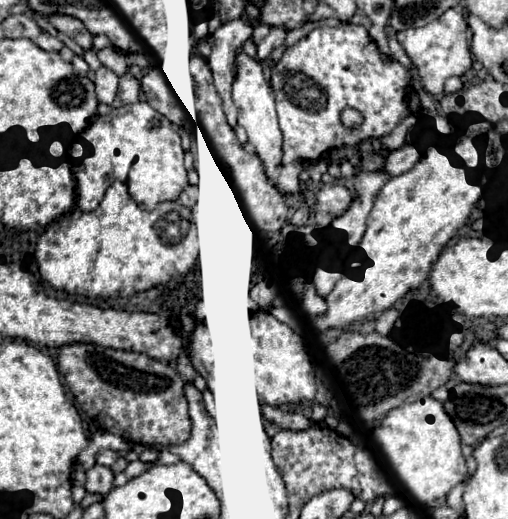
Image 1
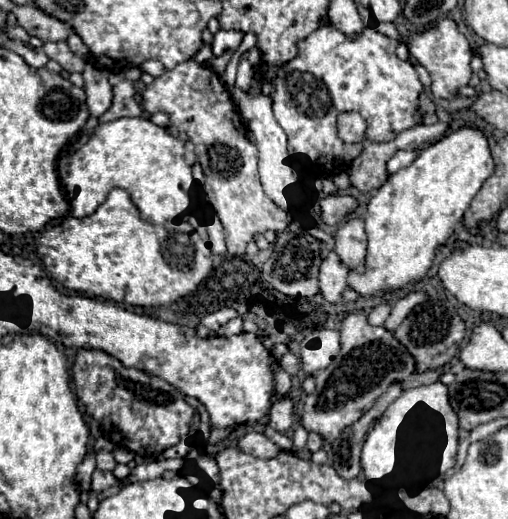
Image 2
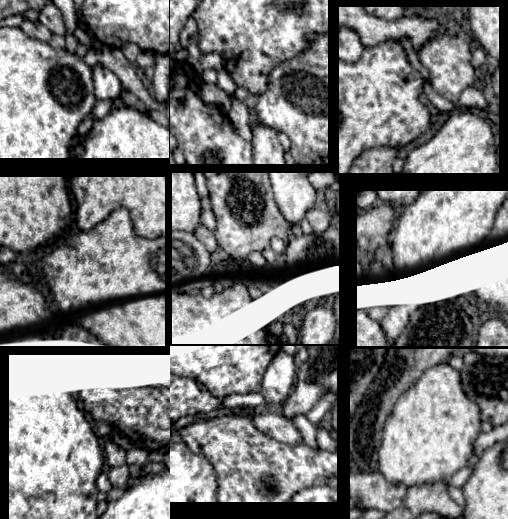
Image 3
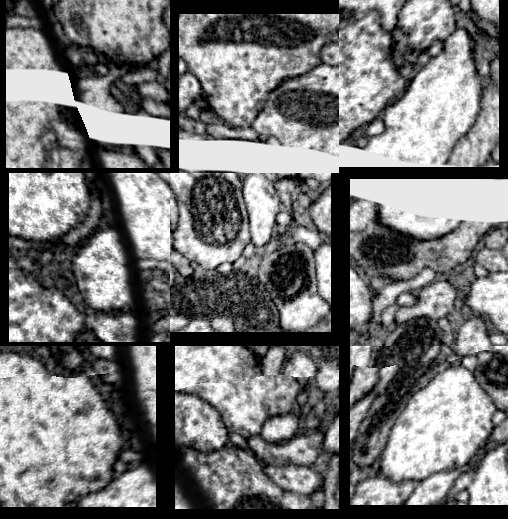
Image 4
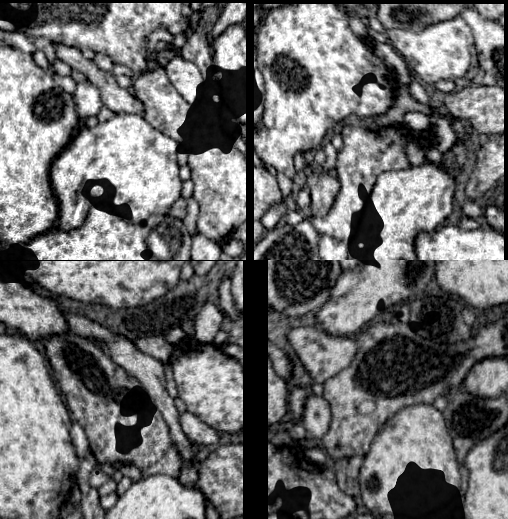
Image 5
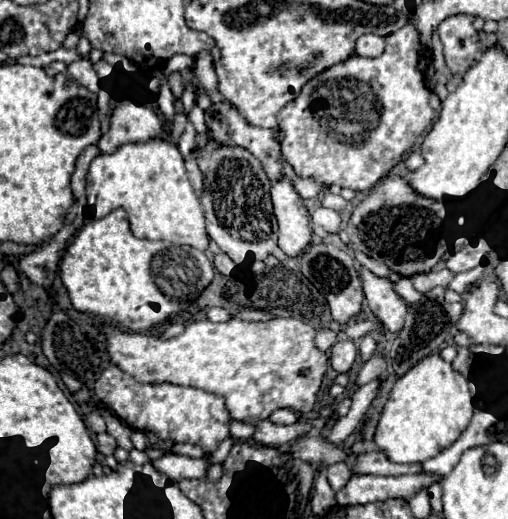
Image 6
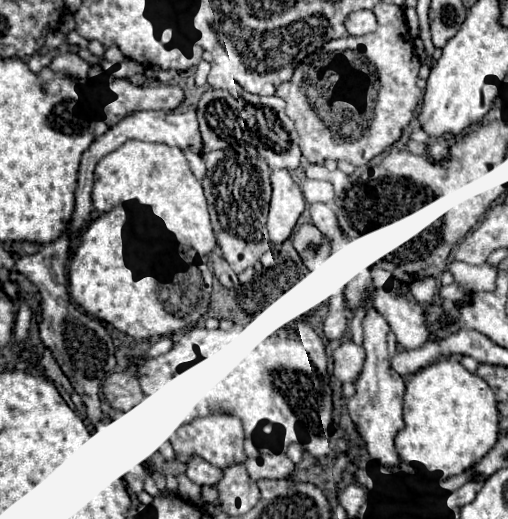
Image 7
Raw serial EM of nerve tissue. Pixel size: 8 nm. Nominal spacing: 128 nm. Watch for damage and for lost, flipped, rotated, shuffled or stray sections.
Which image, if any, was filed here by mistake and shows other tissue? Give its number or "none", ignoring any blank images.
none

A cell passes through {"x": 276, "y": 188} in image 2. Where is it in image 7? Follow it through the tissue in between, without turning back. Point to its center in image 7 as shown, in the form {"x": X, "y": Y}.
{"x": 287, "y": 198}

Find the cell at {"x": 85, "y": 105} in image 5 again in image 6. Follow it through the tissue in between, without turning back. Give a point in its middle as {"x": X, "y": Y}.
{"x": 129, "y": 123}

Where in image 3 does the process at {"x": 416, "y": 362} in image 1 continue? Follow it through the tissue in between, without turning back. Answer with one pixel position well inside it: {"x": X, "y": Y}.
{"x": 330, "y": 357}

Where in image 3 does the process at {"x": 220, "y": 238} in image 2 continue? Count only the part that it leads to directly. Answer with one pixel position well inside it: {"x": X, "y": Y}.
{"x": 208, "y": 218}

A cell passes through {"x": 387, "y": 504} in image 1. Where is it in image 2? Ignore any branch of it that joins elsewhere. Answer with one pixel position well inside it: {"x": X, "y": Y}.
{"x": 355, "y": 518}

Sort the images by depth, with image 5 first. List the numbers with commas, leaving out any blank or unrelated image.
5, 1, 2, 3, 4, 6, 7

